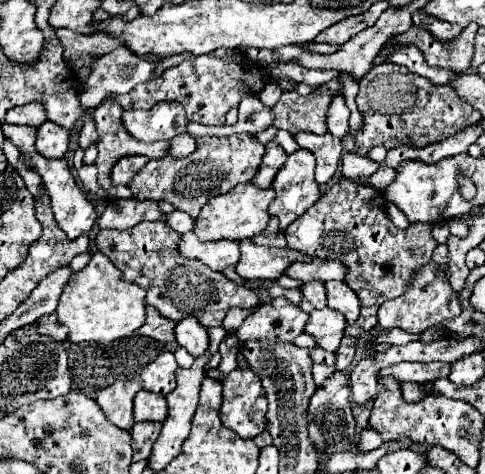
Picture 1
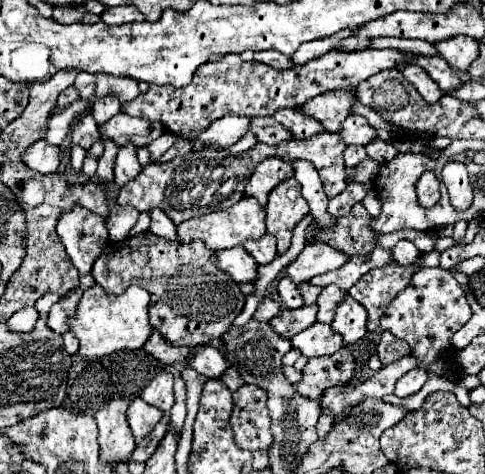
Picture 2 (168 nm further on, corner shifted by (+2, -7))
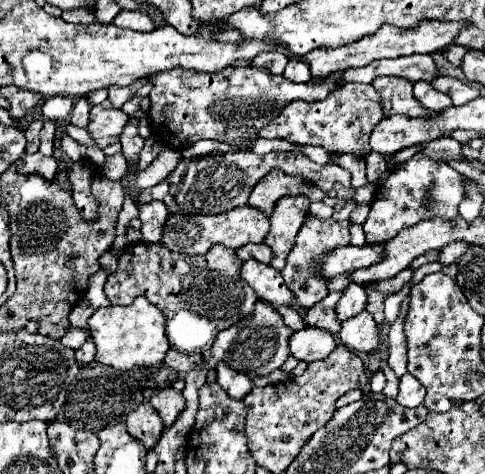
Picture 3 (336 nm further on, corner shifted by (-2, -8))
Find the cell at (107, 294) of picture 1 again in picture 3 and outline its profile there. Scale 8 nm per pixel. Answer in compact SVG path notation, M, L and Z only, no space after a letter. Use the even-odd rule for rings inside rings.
M137 298L131 306L97 308L97 312L89 318L89 330L97 346L95 360L125 372L133 368L161 368L165 352L171 348L165 336L163 312L145 298Z

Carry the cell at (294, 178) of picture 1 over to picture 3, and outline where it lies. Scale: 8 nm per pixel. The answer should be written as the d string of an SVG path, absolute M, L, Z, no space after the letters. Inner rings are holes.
M287 196L275 204L275 210L269 218L271 230L263 240L273 250L273 260L269 264L275 270L281 270L285 266L285 260L295 244L297 232L301 230L307 210L309 210L307 196L295 196L295 198Z

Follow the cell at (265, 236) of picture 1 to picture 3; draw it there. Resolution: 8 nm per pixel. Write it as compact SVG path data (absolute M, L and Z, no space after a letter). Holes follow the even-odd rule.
M247 244L247 246L243 246L243 248L237 250L237 256L243 262L253 258L253 260L259 260L263 264L269 264L271 258L273 258L273 252L271 252L271 248L267 244Z

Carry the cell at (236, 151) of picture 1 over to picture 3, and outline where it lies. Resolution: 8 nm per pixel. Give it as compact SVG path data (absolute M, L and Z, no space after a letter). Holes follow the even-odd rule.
M237 150L237 152L227 152L227 154L207 154L191 160L181 160L177 170L161 184L141 190L137 200L141 204L161 200L165 202L167 210L177 214L221 214L229 212L233 208L245 206L251 190L255 184L271 170L281 170L289 176L301 176L303 180L319 186L321 190L331 190L335 182L341 182L345 188L351 188L351 174L343 170L337 164L325 164L319 166L313 160L309 160L305 154L295 152L295 154L283 154L283 152L271 152L265 156L259 156L249 150Z

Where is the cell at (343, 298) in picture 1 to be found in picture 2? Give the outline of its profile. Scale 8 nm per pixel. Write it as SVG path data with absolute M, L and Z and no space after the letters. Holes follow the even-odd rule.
M345 295L345 299L337 305L335 319L331 323L333 331L343 337L345 343L355 343L365 335L365 323L367 323L367 311L363 305L353 301L351 295Z

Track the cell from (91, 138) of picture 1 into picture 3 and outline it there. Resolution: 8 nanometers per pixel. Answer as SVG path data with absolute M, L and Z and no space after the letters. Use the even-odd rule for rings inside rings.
M85 96L79 98L79 100L75 102L73 112L71 112L71 124L81 126L81 128L87 128L87 124L89 124L89 110L91 110L89 100L87 100Z

